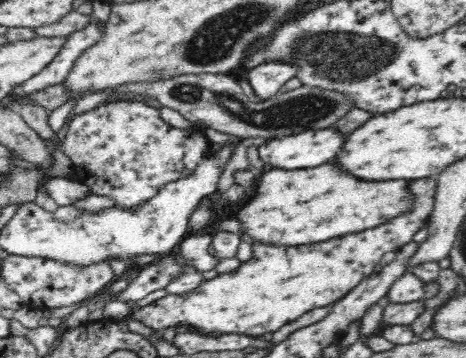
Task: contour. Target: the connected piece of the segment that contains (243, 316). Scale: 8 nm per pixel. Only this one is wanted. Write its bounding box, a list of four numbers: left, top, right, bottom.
[130,177,436,338]

